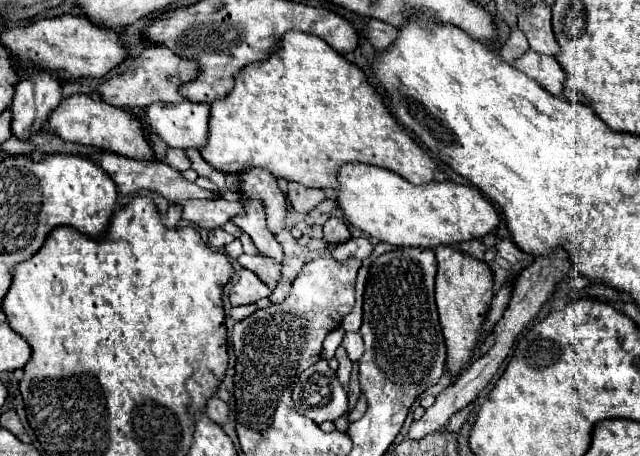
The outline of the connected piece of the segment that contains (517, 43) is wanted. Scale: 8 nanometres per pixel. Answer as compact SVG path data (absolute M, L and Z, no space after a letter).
M514 28L510 34L510 40L502 48L502 60L512 64L512 60L516 60L522 52L526 52L526 48L528 48L528 40L522 36L518 28Z

